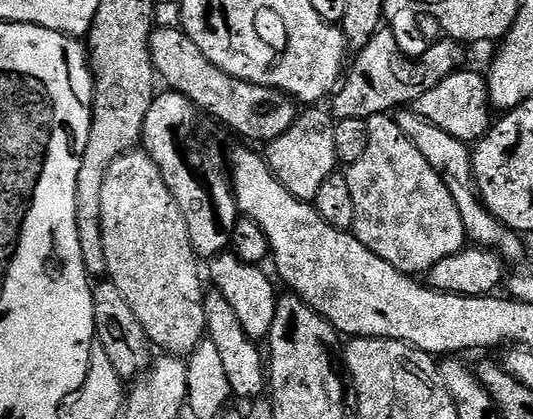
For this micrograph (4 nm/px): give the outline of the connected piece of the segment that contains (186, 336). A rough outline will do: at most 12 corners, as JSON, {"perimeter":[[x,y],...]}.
{"perimeter":[[142,149],[101,186],[106,277],[152,347],[207,332],[201,262]]}

